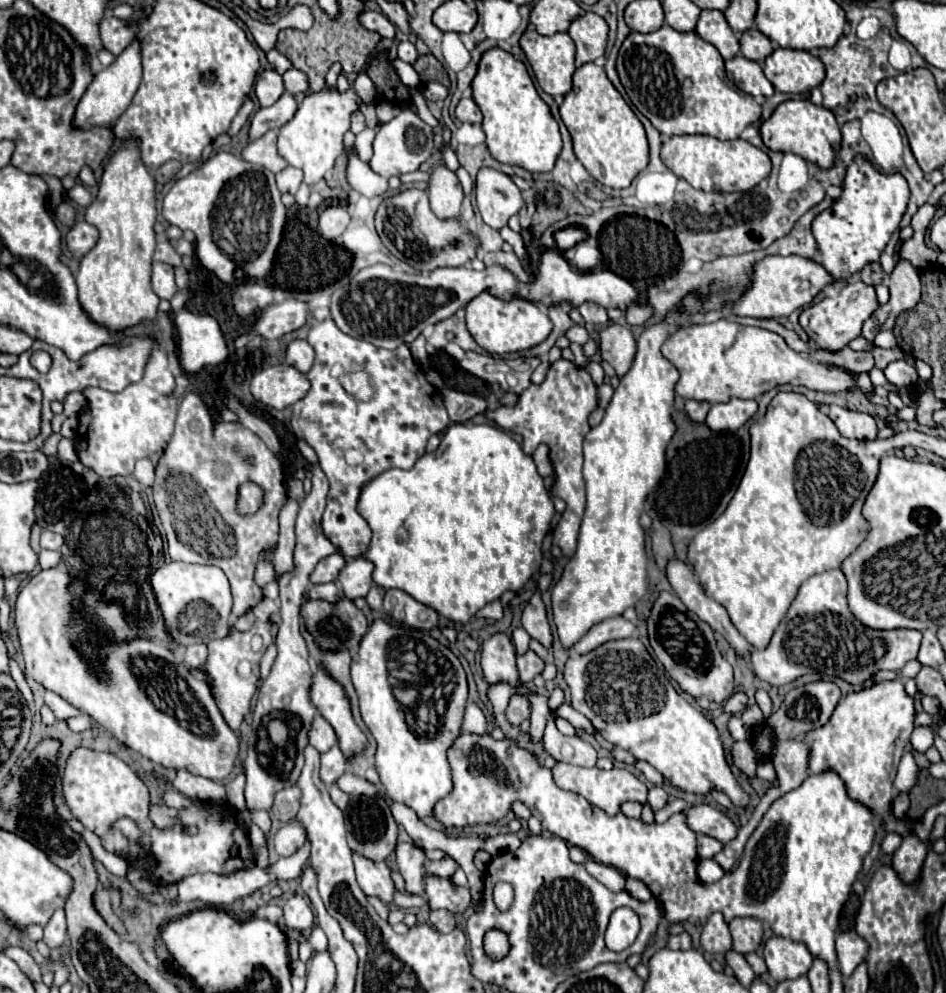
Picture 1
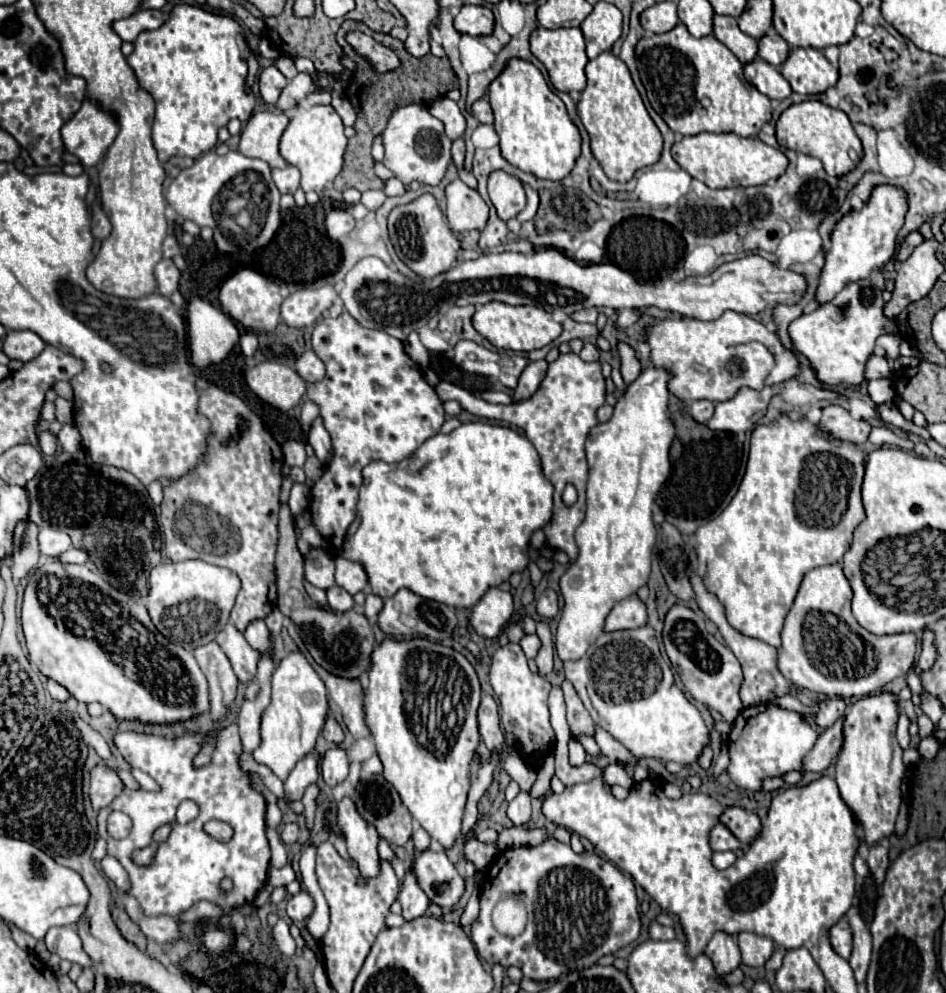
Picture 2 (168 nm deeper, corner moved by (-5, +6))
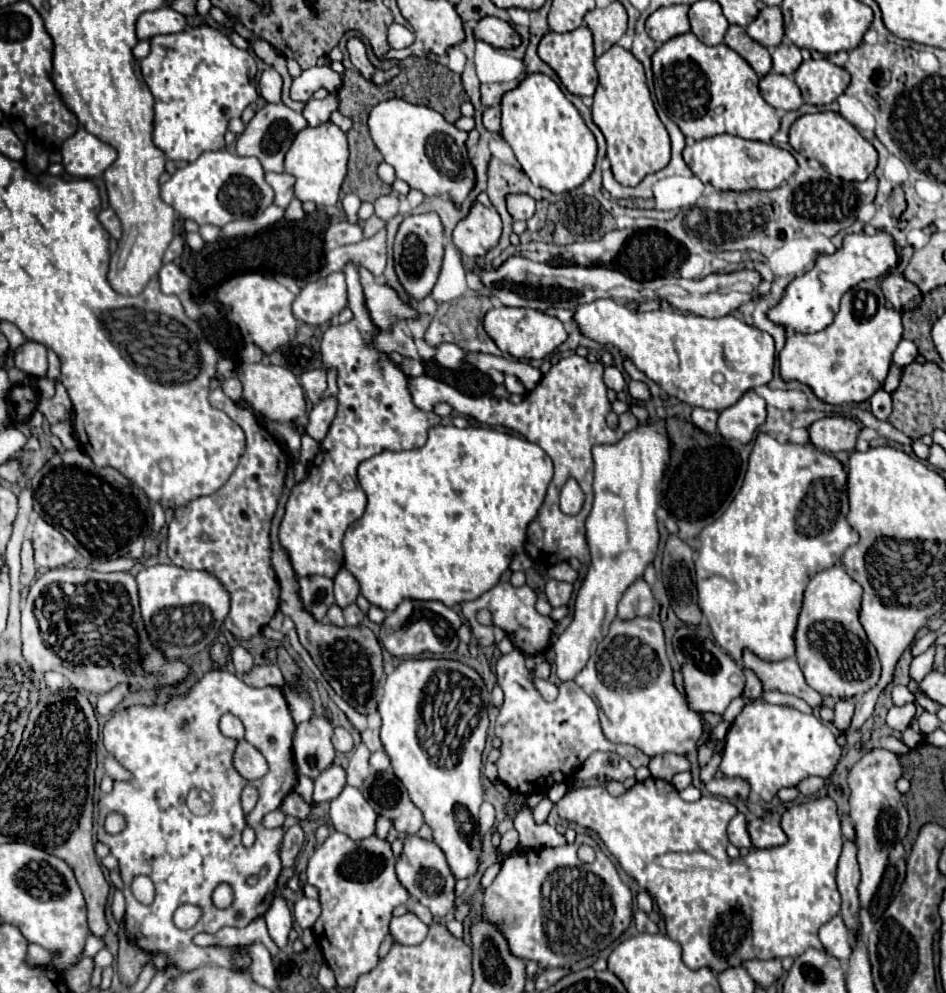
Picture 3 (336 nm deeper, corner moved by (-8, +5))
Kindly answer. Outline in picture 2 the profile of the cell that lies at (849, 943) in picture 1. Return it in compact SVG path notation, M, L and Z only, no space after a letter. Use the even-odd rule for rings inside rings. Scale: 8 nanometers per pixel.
M839 919L829 929L829 941L831 941L831 947L835 949L837 955L841 955L843 959L849 959L849 955L851 955L851 929L845 919Z

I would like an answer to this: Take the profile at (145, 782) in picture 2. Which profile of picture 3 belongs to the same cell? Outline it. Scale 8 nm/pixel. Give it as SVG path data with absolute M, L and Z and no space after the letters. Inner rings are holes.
M107 758L104 768L106 775L110 776L114 781L127 781L131 779L131 774L114 758Z

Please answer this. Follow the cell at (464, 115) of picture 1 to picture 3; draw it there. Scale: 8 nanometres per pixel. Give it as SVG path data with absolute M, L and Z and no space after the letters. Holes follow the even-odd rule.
M494 104L494 106L486 108L482 120L484 120L484 128L486 128L488 132L498 134L498 132L500 132L500 106Z

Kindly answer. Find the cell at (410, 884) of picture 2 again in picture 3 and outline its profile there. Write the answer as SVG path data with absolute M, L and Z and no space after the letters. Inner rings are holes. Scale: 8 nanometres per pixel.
M406 912L404 916L392 918L390 932L394 936L394 942L400 944L418 944L428 934L428 926L412 912Z

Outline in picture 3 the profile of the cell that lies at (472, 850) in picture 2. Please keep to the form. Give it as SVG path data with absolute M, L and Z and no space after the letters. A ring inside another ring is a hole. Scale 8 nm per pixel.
M512 828L512 830L508 830L506 834L502 834L500 844L498 844L498 848L496 848L494 852L500 852L502 856L508 856L508 854L512 854L516 848L518 848L518 832Z

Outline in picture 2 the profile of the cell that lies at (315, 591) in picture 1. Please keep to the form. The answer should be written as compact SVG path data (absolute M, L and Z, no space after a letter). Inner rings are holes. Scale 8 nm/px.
M337 585L327 589L327 599L329 599L329 607L337 613L345 613L345 611L353 609L353 597Z

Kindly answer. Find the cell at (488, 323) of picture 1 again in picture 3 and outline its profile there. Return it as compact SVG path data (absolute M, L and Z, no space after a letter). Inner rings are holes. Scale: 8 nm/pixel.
M492 308L484 316L484 330L488 336L492 336L502 352L508 352L518 360L542 360L568 336L564 324L558 318L530 308Z

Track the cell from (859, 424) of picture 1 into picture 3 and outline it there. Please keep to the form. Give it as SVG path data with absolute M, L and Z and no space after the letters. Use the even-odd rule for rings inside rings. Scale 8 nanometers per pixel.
M826 416L810 426L810 442L824 452L852 450L856 446L860 426L848 416Z

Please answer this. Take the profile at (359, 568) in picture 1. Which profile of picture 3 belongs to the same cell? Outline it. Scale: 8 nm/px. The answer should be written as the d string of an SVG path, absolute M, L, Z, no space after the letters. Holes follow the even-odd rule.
M340 568L340 572L334 578L334 596L336 596L336 604L340 608L356 602L356 596L360 594L360 582L352 576L352 572L348 572L348 568Z

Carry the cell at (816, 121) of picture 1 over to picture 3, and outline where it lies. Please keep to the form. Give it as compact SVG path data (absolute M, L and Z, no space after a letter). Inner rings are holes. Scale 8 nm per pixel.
M836 112L804 114L790 126L790 146L804 158L816 158L830 174L842 180L866 180L878 162L874 146L862 138L862 134Z

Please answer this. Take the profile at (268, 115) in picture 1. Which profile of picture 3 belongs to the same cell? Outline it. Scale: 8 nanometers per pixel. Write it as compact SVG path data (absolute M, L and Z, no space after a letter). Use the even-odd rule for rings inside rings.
M314 66L314 68L304 70L298 78L292 80L290 98L296 100L296 102L306 102L322 86L330 94L336 94L340 84L342 84L342 78L330 66Z

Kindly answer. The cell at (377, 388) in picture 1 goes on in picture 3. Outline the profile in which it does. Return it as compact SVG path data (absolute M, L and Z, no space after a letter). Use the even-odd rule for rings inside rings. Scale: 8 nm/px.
M348 264L344 276L354 318L348 324L330 326L320 346L324 368L338 374L338 412L306 480L294 486L280 524L280 542L298 576L320 574L334 578L342 568L344 532L364 514L366 504L364 490L356 480L358 466L384 450L414 450L424 446L428 430L440 424L436 412L424 412L412 402L410 378L386 352L376 348L378 328L368 318L358 270Z

